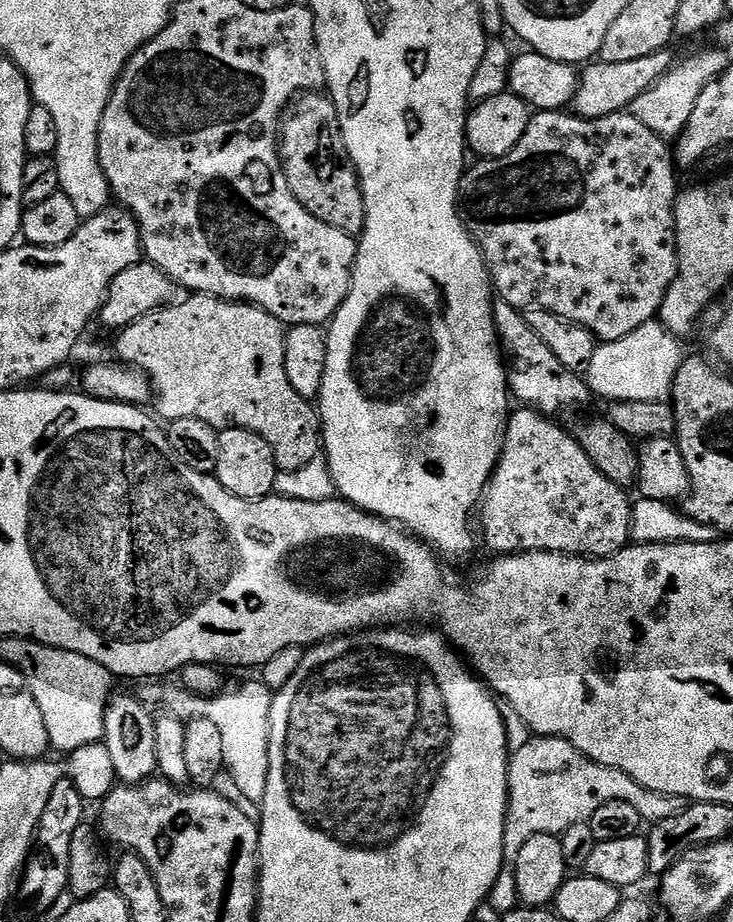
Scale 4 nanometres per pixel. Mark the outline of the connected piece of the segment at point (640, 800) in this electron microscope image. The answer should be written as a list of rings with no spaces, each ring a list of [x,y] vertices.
[[[536,736],[528,740],[522,750],[511,753],[508,762],[508,813],[502,825],[505,863],[515,863],[518,852],[534,834],[559,836],[570,826],[586,824],[598,806],[612,801],[629,803],[638,810],[641,821],[652,824],[682,814],[690,803],[681,796],[658,794],[646,790],[646,786],[638,786],[624,771],[594,762],[557,736]]]

